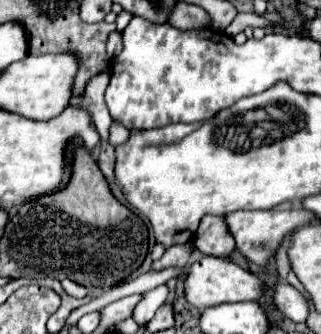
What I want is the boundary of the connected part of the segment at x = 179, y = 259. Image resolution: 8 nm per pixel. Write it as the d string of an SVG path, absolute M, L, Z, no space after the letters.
M191 242L189 244L173 244L173 248L169 248L163 254L161 260L153 262L153 270L161 270L165 266L179 266L179 268L183 268L187 264L191 252L193 252L193 244Z

